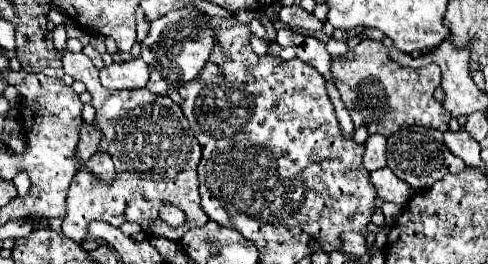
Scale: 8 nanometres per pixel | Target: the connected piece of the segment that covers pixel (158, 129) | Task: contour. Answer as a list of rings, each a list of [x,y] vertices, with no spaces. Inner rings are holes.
[[[58,24],[52,34],[54,48],[62,54],[64,72],[74,80],[86,84],[92,94],[92,106],[96,108],[96,128],[102,132],[98,150],[112,156],[116,166],[116,180],[108,186],[96,186],[96,180],[88,168],[76,172],[66,198],[66,216],[62,220],[62,232],[74,242],[82,244],[86,226],[94,220],[107,222],[120,227],[125,222],[138,222],[146,234],[164,236],[168,240],[180,240],[184,232],[194,226],[208,222],[206,212],[200,206],[198,176],[196,166],[200,162],[202,150],[188,120],[180,106],[176,106],[170,96],[158,96],[150,90],[118,90],[110,92],[100,84],[98,70],[88,60],[88,56],[72,54],[66,50],[66,28]],[[174,204],[186,212],[186,222],[180,228],[168,226],[160,220],[160,206]]]

